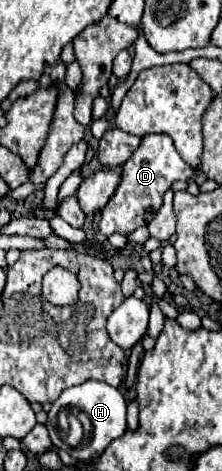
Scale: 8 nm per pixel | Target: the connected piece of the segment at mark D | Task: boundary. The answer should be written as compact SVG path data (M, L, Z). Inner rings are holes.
M147 134L141 138L141 148L121 166L121 182L111 200L101 210L99 234L109 238L111 234L129 234L147 224L145 214L149 210L159 212L163 206L163 194L177 180L191 180L195 170L177 154L173 140L167 134Z

